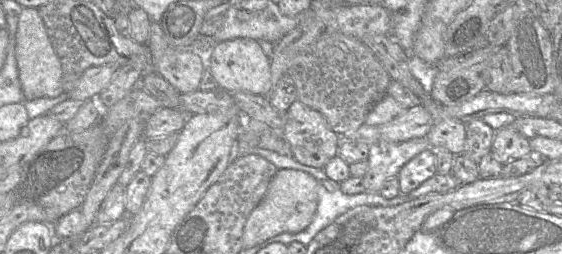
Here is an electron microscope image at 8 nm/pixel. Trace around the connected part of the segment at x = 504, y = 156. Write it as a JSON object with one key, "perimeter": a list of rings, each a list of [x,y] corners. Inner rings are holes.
{"perimeter":[[[506,125],[496,131],[491,151],[496,160],[503,165],[531,154],[529,139],[511,125]]]}

